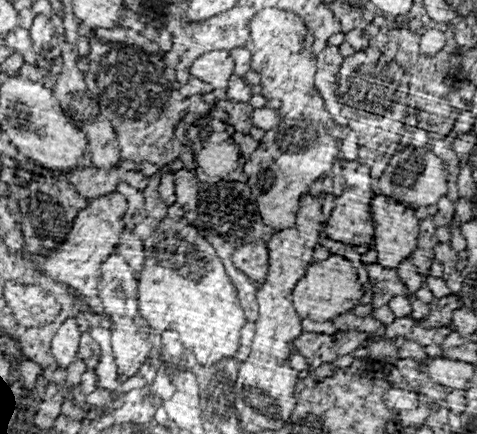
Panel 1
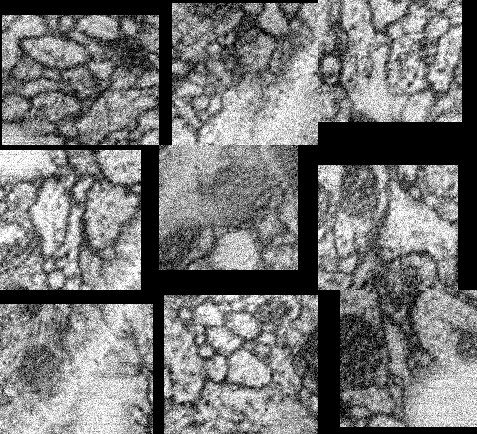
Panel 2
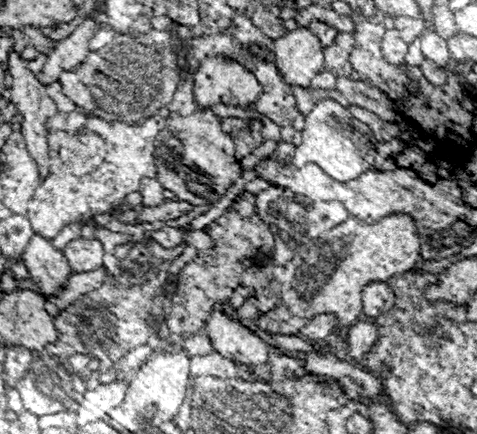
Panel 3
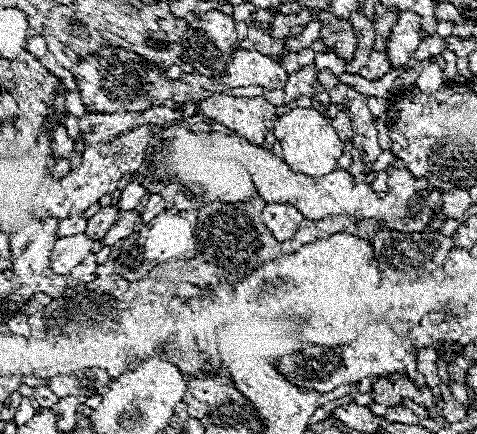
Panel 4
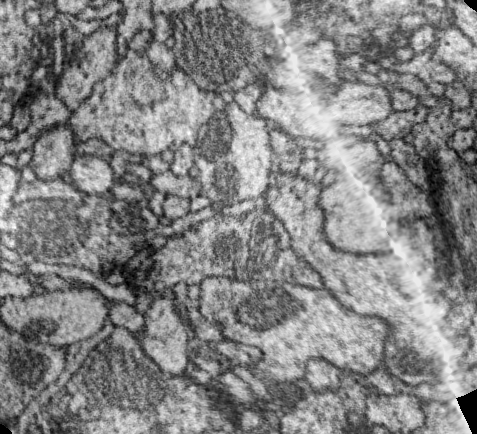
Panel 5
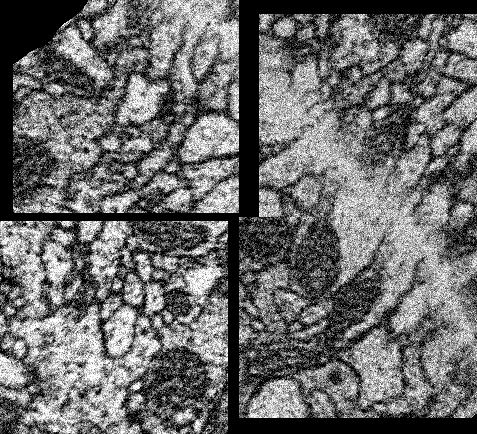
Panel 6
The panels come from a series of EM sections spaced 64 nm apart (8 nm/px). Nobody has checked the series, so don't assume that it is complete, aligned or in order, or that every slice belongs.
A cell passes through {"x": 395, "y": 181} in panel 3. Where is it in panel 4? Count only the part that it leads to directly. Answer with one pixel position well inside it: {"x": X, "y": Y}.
{"x": 409, "y": 200}

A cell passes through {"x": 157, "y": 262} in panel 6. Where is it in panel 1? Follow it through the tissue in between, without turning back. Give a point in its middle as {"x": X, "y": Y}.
{"x": 246, "y": 145}

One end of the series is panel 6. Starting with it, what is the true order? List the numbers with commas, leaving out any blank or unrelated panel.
6, 2, 4, 1, 5, 3

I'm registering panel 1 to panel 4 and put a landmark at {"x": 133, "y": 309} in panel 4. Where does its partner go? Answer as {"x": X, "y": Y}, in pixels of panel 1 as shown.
{"x": 147, "y": 134}

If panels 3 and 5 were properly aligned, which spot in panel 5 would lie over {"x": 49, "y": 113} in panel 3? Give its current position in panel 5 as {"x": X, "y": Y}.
{"x": 145, "y": 31}

